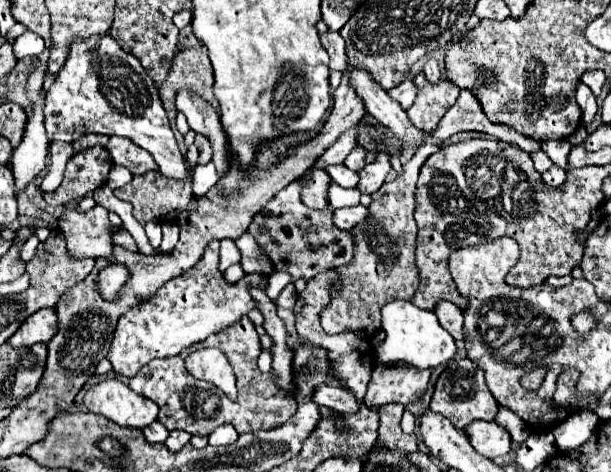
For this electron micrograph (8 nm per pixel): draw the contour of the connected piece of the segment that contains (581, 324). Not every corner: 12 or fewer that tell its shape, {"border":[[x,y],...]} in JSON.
{"border":[[578,313],[572,321],[574,329],[588,333],[594,329],[594,317],[588,313]]}

